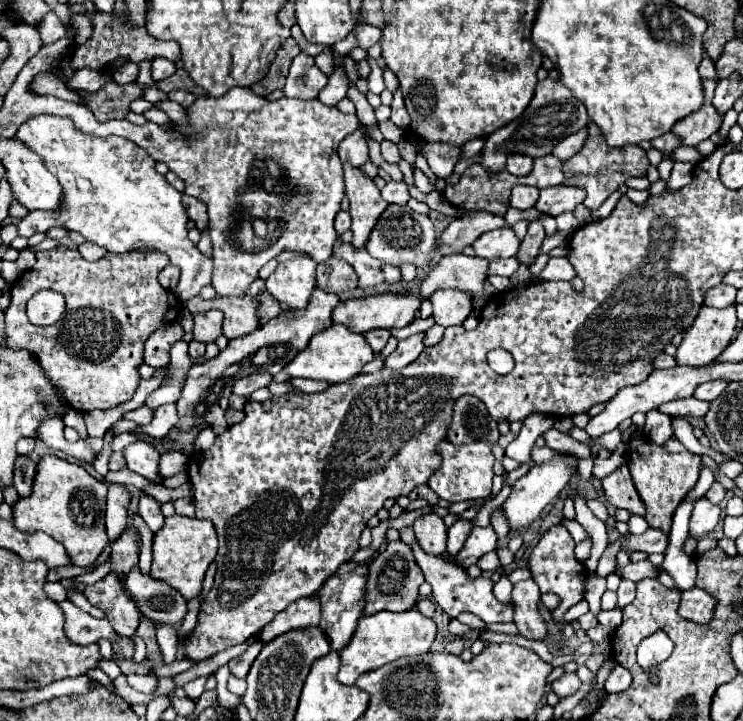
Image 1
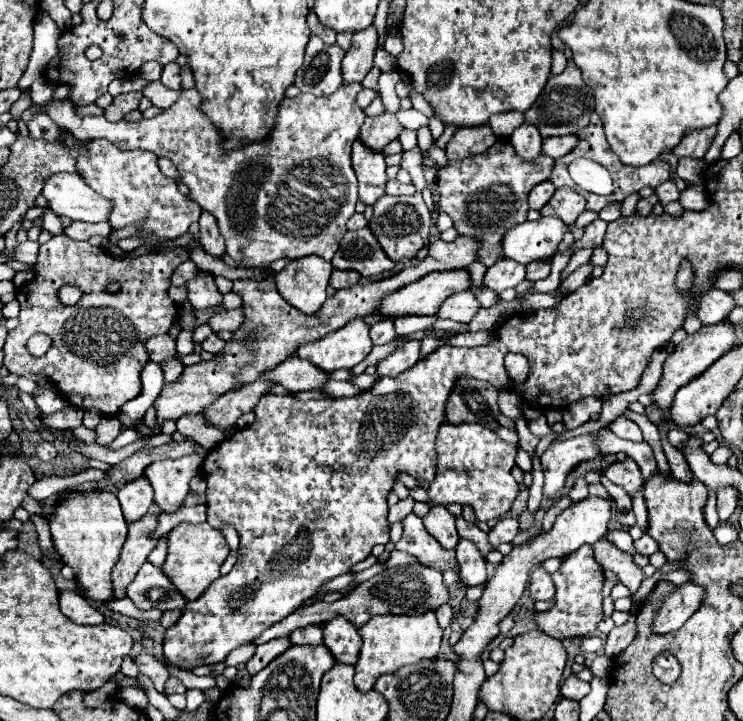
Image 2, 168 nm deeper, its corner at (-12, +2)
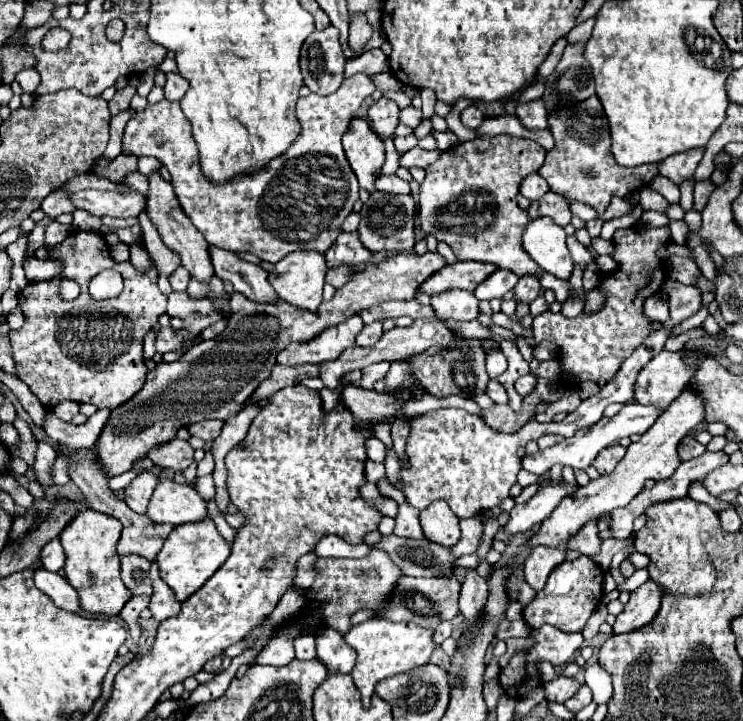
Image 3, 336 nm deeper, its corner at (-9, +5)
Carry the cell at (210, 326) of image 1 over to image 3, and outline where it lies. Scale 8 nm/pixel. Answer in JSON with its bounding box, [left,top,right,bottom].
[147,173,213,283]

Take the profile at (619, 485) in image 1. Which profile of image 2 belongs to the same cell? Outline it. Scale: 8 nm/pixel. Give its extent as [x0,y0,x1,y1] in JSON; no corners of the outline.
[602,456,642,496]

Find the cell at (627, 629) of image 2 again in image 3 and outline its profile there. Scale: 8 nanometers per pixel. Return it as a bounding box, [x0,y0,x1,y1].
[613,579,663,635]

